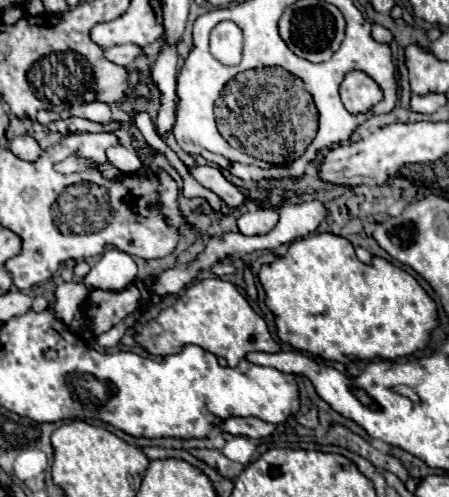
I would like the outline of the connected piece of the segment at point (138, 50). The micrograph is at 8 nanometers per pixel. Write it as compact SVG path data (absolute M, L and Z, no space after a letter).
M123 44L123 46L113 46L109 50L105 50L105 56L121 66L131 64L135 58L139 58L143 54L143 48L137 44Z

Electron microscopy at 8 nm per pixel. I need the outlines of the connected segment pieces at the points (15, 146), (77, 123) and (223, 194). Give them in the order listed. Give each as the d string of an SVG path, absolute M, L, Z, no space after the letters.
M29 134L25 136L17 136L13 142L11 142L11 148L9 148L15 156L19 156L21 160L27 160L27 162L35 162L39 156L41 156L41 148L37 144L35 138L31 138Z
M67 118L59 119L55 122L51 122L48 125L48 129L52 132L61 132L61 134L71 134L71 132L87 132L89 130L89 120L83 120L83 118Z
M195 166L189 168L189 172L193 174L193 178L203 184L205 188L209 188L211 192L215 192L221 200L225 200L229 206L239 206L243 202L243 192L233 186L219 168L215 166Z

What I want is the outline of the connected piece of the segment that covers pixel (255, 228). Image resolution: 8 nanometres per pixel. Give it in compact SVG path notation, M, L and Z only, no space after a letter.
M251 208L237 220L241 234L267 234L277 224L277 210L273 208Z

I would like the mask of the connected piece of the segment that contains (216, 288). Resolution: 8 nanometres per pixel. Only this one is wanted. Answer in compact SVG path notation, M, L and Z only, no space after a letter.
M199 280L185 288L171 308L161 310L155 320L149 320L137 334L137 342L159 356L167 356L183 348L183 344L199 344L207 352L227 360L227 366L234 368L249 352L279 352L279 344L271 338L269 328L261 316L257 316L249 302L237 292L231 282L225 280Z

